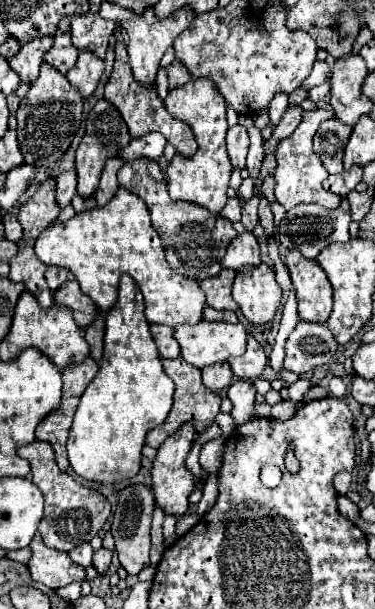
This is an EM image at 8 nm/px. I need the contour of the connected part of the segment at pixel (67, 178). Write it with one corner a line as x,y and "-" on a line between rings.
66,171
56,177
56,203
60,209
70,205
72,197
76,195
76,171

